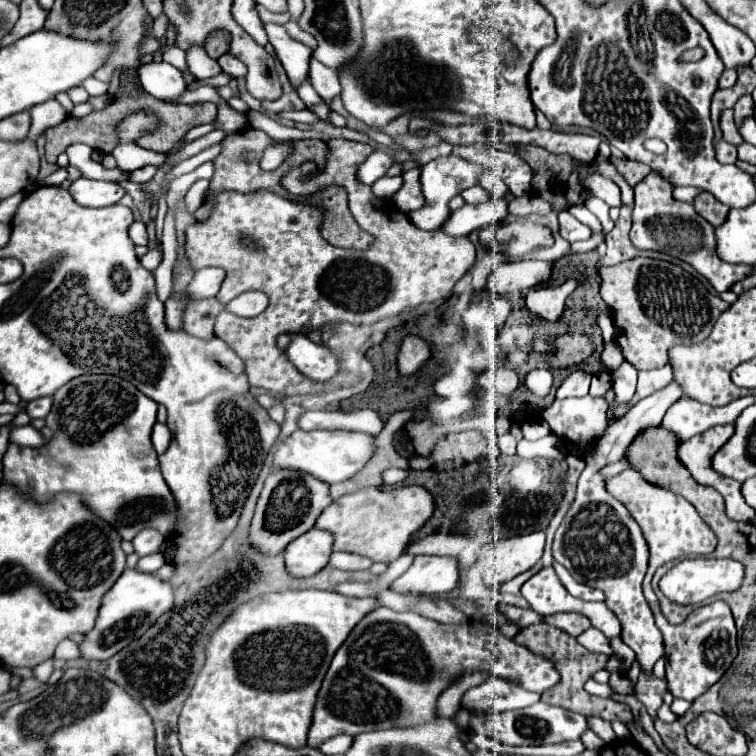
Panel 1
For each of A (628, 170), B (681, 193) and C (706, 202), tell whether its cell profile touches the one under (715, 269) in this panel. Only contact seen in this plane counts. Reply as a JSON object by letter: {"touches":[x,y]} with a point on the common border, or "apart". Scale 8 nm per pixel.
{"A":{"touches":[642,180]},"B":{"touches":[678,200]},"C":{"touches":[702,216]}}

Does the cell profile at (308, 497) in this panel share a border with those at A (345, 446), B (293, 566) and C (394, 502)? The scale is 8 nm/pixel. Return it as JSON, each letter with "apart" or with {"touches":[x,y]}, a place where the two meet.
{"A":{"touches":[304,473]},"B":{"touches":[297,537]},"C":{"touches":[321,512]}}

